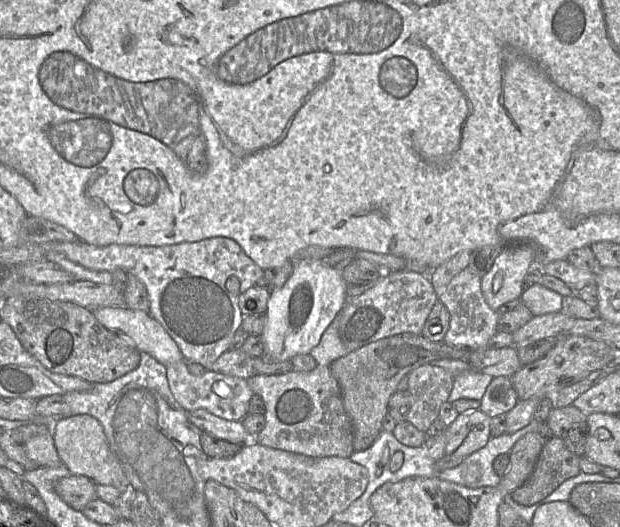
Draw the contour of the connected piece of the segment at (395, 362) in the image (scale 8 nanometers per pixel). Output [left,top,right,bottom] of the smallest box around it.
[329,333,472,451]

